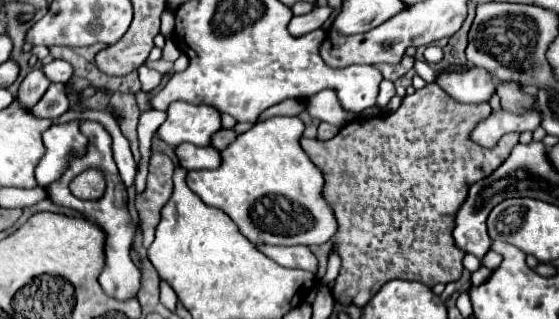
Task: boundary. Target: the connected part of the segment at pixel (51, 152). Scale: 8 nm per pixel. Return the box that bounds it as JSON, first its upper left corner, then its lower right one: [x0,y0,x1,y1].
[35,120,87,188]

